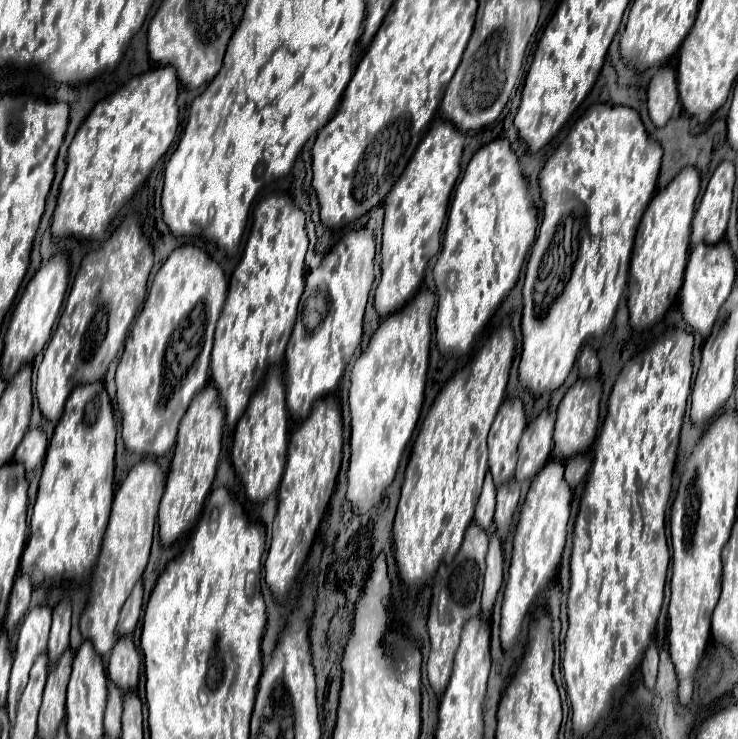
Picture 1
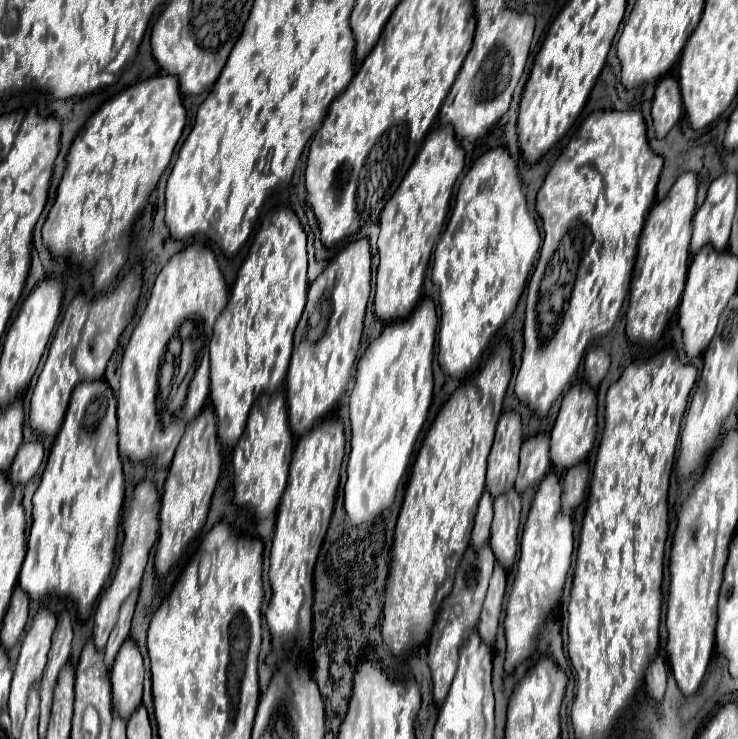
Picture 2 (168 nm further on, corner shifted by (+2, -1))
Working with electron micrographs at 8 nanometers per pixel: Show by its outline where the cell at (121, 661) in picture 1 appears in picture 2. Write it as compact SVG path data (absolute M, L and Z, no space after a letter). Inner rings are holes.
M132 638L124 642L120 654L114 660L110 670L112 698L118 714L128 720L130 714L142 704L142 682L144 682L144 664L142 654Z

